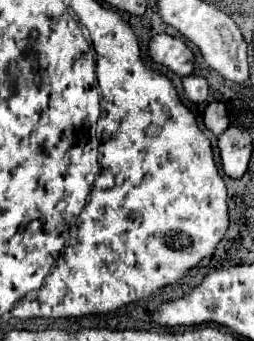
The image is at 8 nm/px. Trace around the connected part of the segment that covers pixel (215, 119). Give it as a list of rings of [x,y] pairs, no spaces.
[[[212,100],[204,114],[202,114],[202,120],[206,124],[206,128],[210,132],[214,132],[216,136],[220,136],[226,128],[228,128],[228,112],[226,112],[226,104],[224,102],[218,102],[218,100]]]

